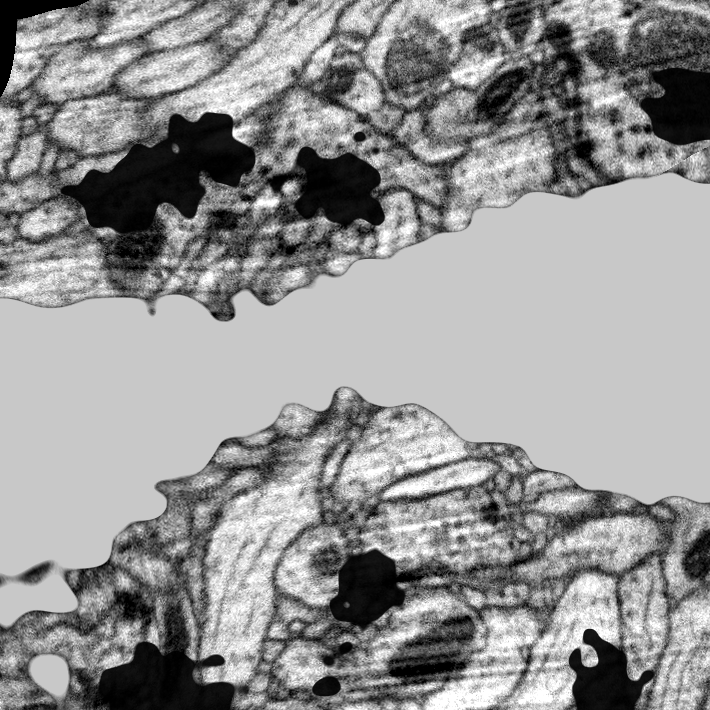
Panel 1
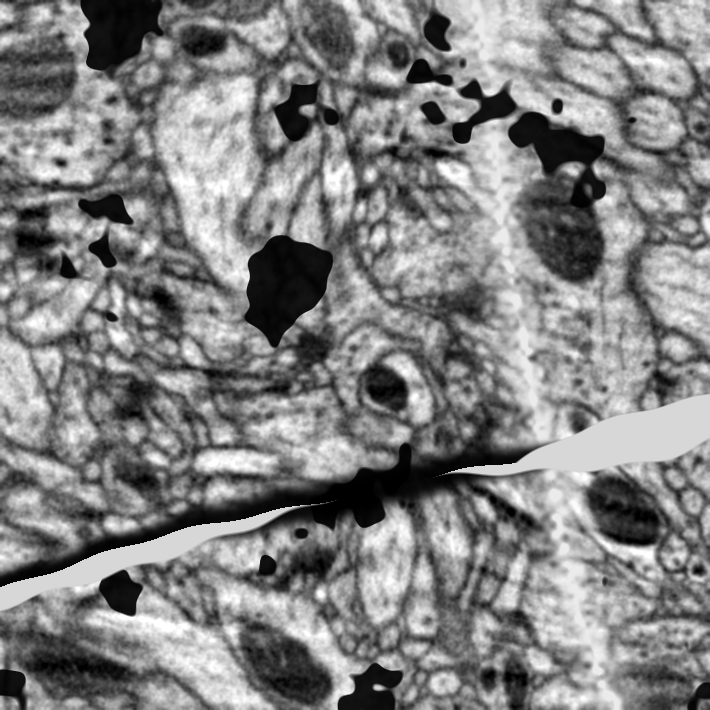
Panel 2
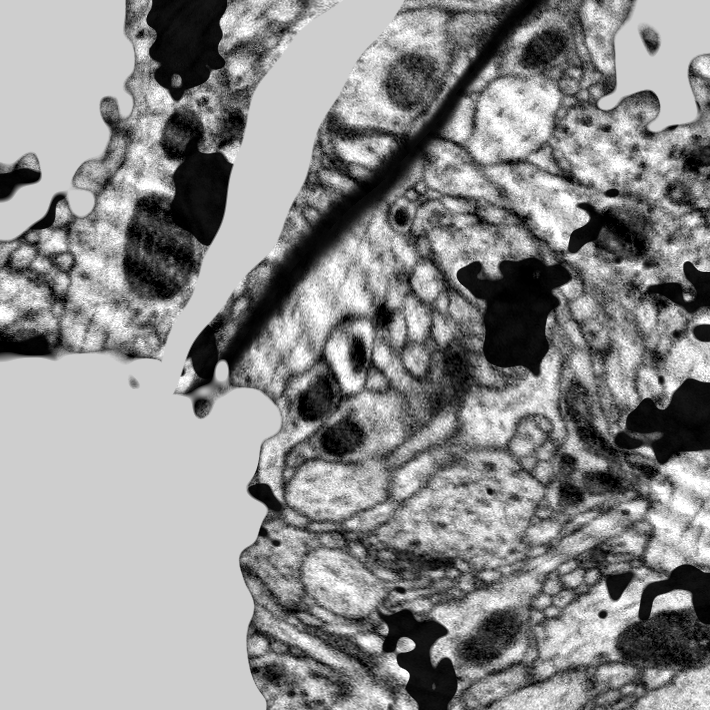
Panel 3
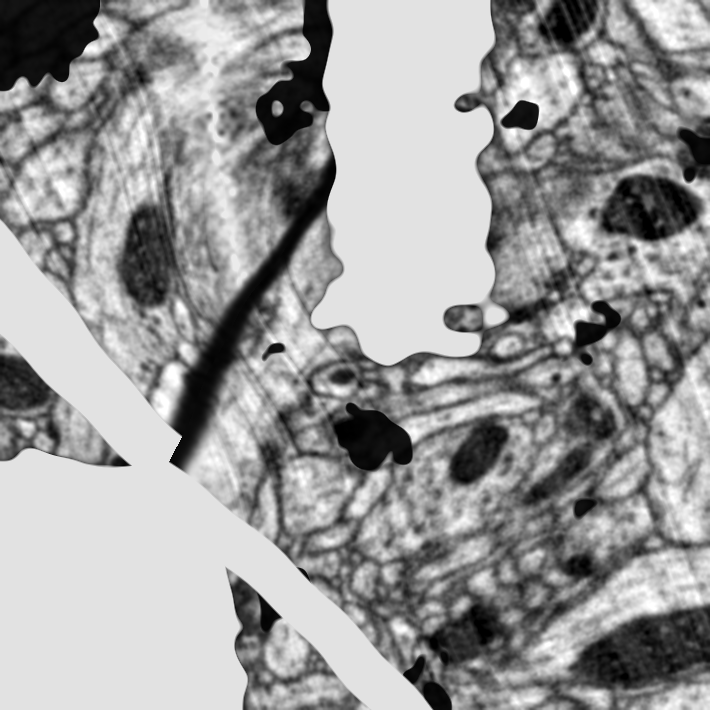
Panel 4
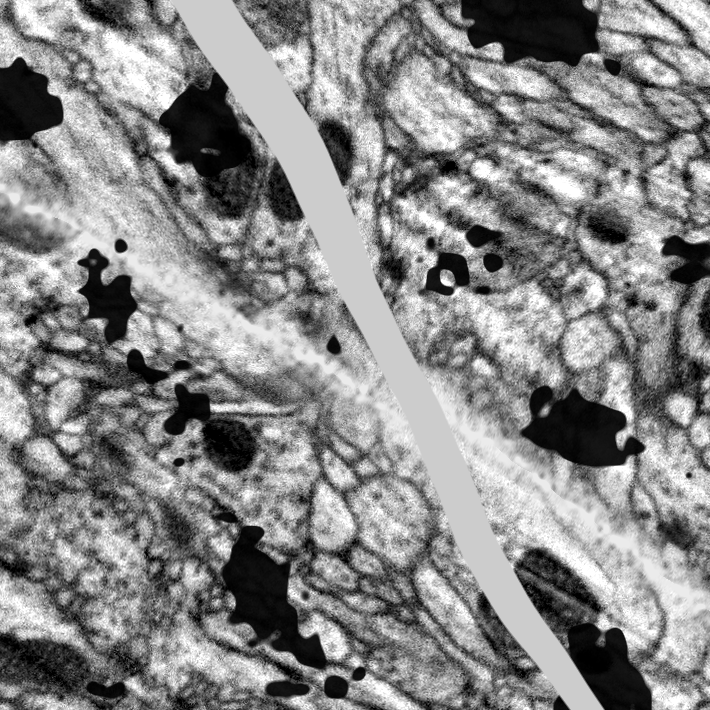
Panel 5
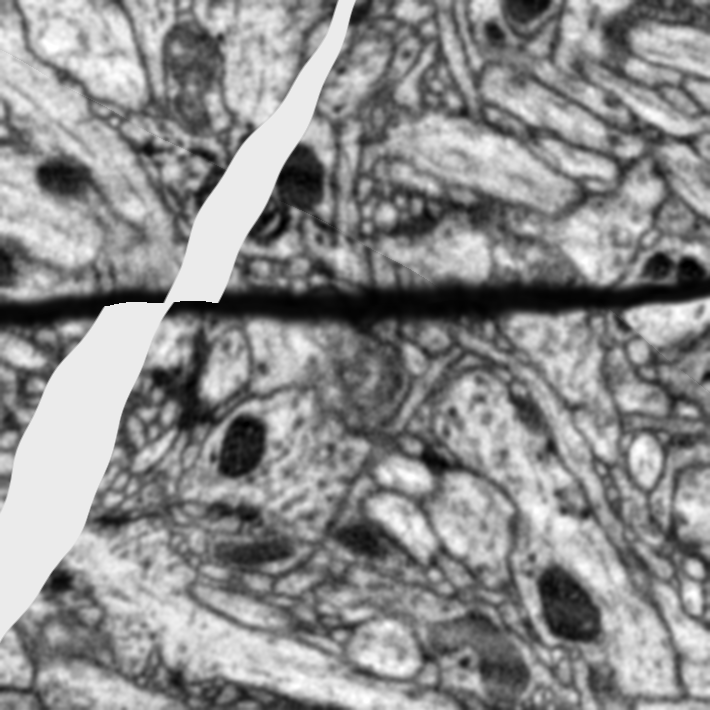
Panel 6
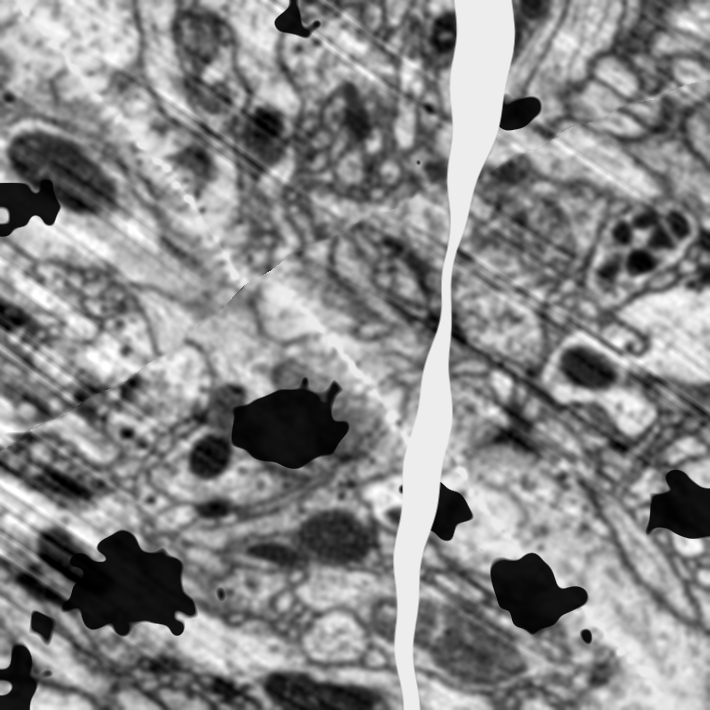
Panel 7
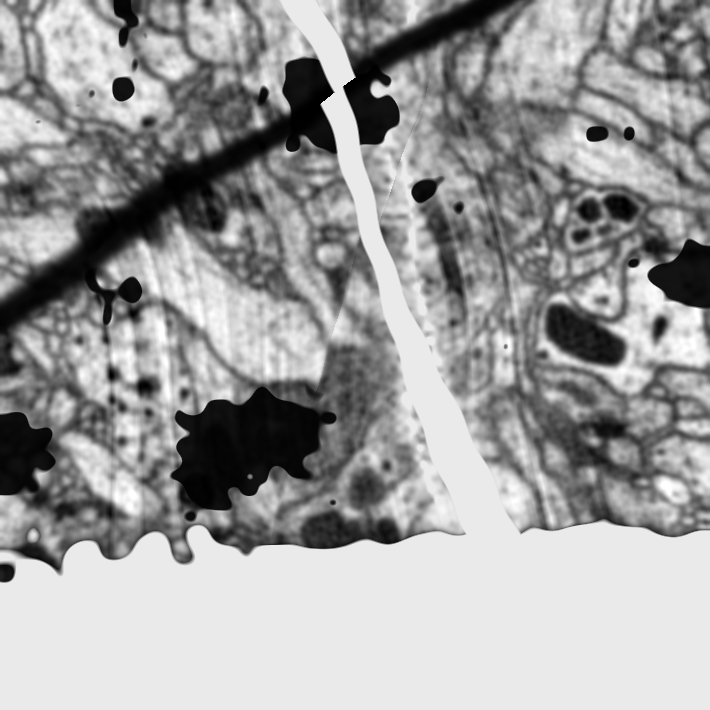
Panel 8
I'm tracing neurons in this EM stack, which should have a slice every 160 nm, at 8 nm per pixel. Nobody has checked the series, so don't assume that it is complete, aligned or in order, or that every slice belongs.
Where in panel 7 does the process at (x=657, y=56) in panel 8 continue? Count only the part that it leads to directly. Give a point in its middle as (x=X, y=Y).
(x=610, y=69)

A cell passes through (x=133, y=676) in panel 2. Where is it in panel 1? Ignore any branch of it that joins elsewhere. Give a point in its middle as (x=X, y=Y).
(x=485, y=678)

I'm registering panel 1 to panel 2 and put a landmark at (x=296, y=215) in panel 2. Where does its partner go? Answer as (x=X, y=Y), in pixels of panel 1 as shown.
(x=438, y=205)

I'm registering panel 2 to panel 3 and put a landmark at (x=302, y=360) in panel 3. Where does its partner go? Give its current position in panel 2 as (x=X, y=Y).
(x=403, y=364)

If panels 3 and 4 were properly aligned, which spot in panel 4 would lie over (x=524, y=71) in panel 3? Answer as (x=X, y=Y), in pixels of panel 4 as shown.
(x=528, y=70)

